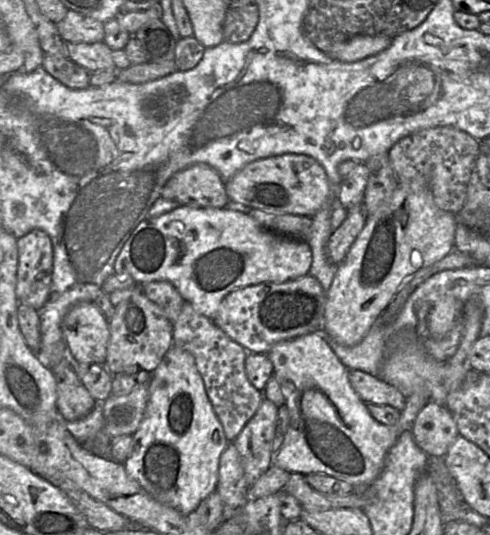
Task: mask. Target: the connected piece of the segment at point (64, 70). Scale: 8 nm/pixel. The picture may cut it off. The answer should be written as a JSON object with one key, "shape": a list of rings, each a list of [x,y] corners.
{"shape":[[[46,54],[42,66],[51,76],[70,89],[82,90],[90,86],[91,73],[70,58]]]}

